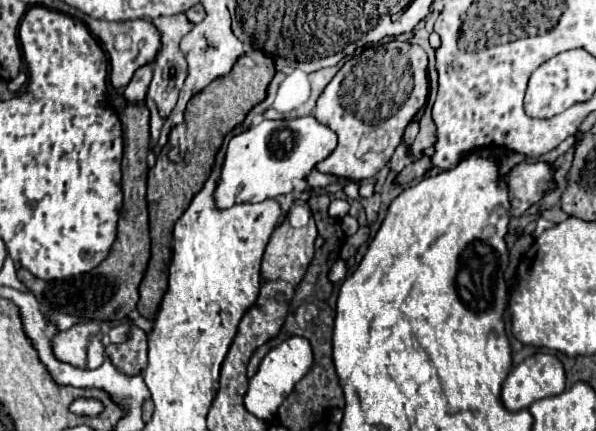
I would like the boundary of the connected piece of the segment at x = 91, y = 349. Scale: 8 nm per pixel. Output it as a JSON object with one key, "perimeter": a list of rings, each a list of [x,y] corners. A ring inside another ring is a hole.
{"perimeter":[[[88,321],[74,325],[68,331],[60,331],[56,335],[54,353],[60,361],[68,361],[76,367],[96,369],[104,361],[104,345],[100,353],[100,323]]]}

